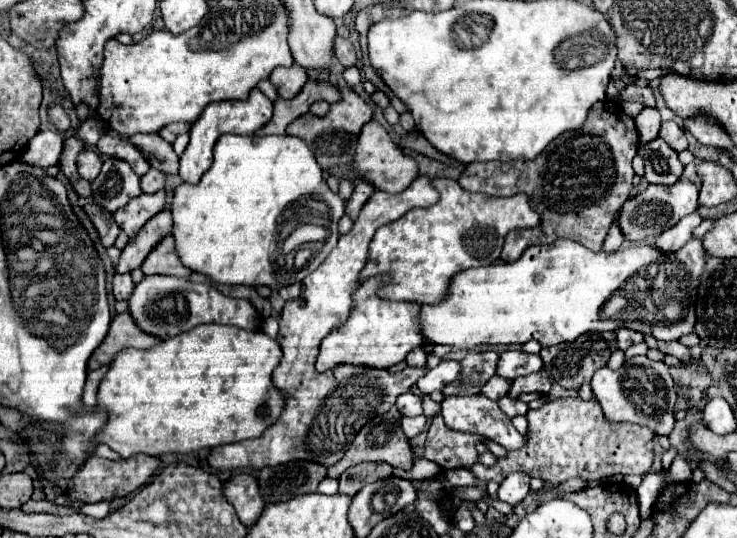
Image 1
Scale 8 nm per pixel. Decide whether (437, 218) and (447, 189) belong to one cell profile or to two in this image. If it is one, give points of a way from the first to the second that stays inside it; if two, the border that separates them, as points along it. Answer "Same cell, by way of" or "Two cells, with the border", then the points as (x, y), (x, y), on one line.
Same cell, by way of (446, 204)

